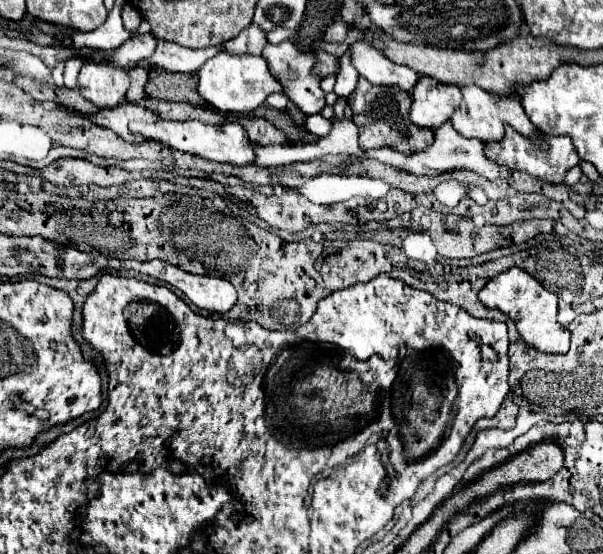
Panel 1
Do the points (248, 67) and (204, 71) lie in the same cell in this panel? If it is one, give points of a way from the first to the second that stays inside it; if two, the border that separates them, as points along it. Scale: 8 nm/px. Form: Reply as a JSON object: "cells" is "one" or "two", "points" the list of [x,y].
{"cells":"one","points":[[220,76]]}

